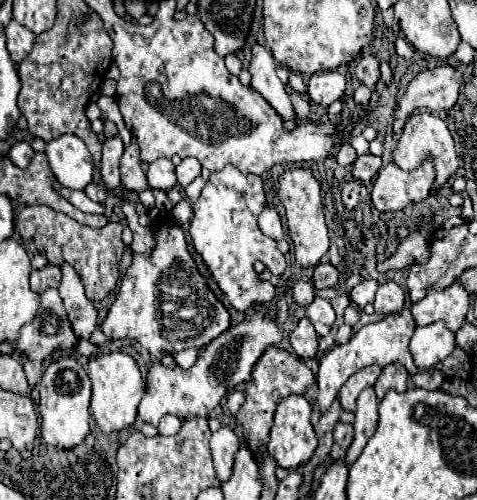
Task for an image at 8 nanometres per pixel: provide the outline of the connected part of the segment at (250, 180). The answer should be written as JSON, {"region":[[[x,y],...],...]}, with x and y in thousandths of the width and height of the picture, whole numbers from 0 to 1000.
{"region":[[[486,330],[449,342],[432,362],[419,398],[403,406],[403,490],[423,510],[457,574],[474,586],[482,610],[499,622],[520,622],[532,606],[562,614],[579,590],[574,570],[545,558],[545,550],[532,542],[537,522],[558,526],[570,550],[591,550],[600,536],[597,512],[579,498],[579,482],[558,474],[541,454],[541,430],[553,414],[558,394],[549,358],[541,350],[507,350]]]}

